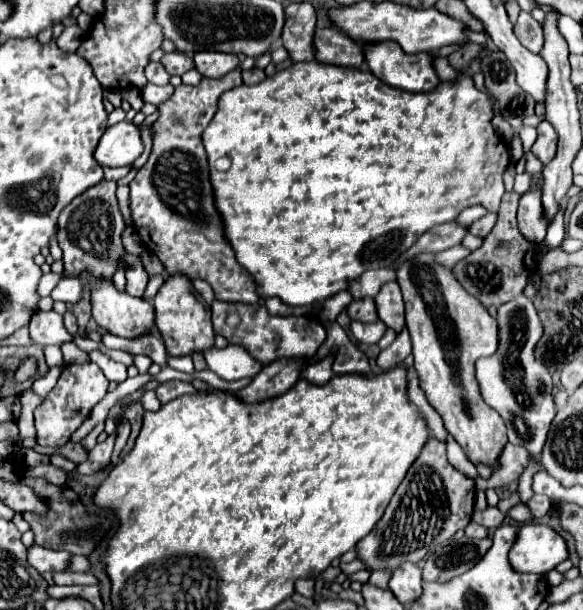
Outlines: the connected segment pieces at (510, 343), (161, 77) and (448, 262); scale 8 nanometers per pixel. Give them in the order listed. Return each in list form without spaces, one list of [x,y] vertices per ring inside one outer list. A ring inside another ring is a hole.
[[[518,295],[516,299],[500,305],[496,321],[500,331],[498,349],[496,355],[476,361],[476,381],[480,385],[482,399],[504,419],[508,441],[526,447],[534,455],[540,455],[550,423],[556,415],[552,399],[552,377],[544,363],[534,355],[534,349],[544,335],[544,327],[538,319],[532,299],[524,295]]]
[[[148,63],[144,69],[144,75],[148,83],[154,83],[154,85],[166,85],[170,81],[170,75],[164,71],[164,67],[160,67],[160,63]]]
[[[454,245],[454,247],[450,247],[450,249],[446,249],[446,251],[440,251],[438,255],[436,255],[436,259],[438,259],[438,263],[442,263],[442,265],[446,265],[446,267],[454,267],[460,259],[464,259],[466,255],[470,255],[470,249],[466,249],[464,245]]]

